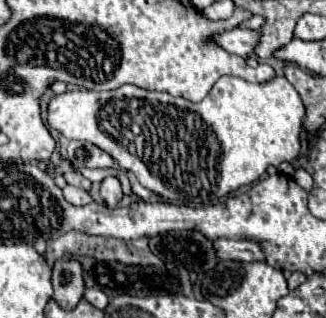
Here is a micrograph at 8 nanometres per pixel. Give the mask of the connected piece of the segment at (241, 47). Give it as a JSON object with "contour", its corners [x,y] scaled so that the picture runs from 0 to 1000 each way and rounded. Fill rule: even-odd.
{"contour":[[[721,88],[721,94],[684,101],[678,113],[666,113],[666,138],[678,138],[709,170],[727,170],[739,182],[758,182],[764,170],[776,170],[782,145],[794,138],[794,119],[801,119],[801,101],[794,94]]]}

